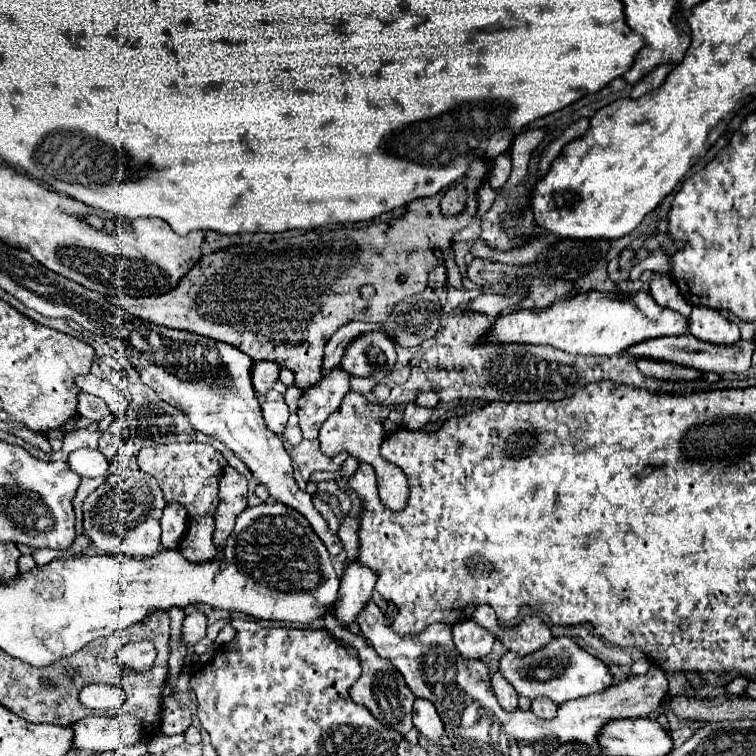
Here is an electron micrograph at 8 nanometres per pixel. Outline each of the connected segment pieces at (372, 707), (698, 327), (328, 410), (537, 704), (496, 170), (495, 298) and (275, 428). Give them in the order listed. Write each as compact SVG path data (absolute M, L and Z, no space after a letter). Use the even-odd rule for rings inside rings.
M332 610L325 613L325 629L329 629L337 639L353 645L357 651L359 651L359 661L361 661L361 667L363 667L363 675L353 683L353 687L349 689L349 695L351 699L357 703L357 705L363 705L365 709L369 709L369 713L385 723L389 729L405 735L413 723L411 723L411 711L413 711L413 701L415 701L415 695L409 691L409 687L405 685L405 679L401 679L401 673L385 659L381 659L373 647L369 647L369 643L363 639L363 637L357 637L353 635L351 631L345 631L332 615Z
M693 307L689 317L689 331L697 339L713 345L729 345L741 339L739 327L709 307Z
M333 369L325 379L307 389L299 399L297 411L301 433L305 437L313 435L315 439L325 419L341 405L341 399L345 397L347 391L349 391L349 375L343 369Z
M537 699L531 703L531 711L541 717L541 719L555 719L557 715L557 705L547 701L547 699Z
M503 151L501 155L497 155L493 159L495 167L493 167L492 174L488 180L490 187L494 191L501 189L513 171L513 161L511 161L511 155L509 151Z
M481 295L473 301L467 303L469 311L481 311L481 315L489 315L491 319L499 317L501 311L505 311L507 307L513 307L521 297L513 295L513 297L505 297L505 295Z
M267 401L261 405L263 407L263 419L267 423L267 427L275 433L275 435L281 435L285 425L287 425L287 419L289 419L289 407L285 401Z

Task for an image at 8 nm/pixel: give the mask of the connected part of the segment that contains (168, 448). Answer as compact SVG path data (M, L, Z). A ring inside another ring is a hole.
M171 443L145 447L137 457L139 469L153 475L165 495L167 503L181 503L187 509L189 523L187 533L179 543L181 555L193 563L205 563L215 557L213 531L215 531L215 509L219 503L219 477L227 467L227 459L211 445L203 443Z

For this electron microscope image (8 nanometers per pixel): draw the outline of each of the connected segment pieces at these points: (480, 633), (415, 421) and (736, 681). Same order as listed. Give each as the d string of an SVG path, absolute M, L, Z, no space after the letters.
M461 621L453 625L453 633L457 633L457 649L467 659L483 659L491 653L495 637L479 627L475 621Z
M411 403L405 407L403 413L405 413L403 415L403 427L409 427L409 430L419 430L429 423L432 409Z
M744 676L735 677L726 684L726 693L729 693L729 695L741 695L745 692L749 682L749 679Z

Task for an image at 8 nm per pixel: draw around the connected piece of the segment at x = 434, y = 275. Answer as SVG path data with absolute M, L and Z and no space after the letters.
M441 251L437 253L439 255L439 265L437 269L433 269L429 273L429 287L431 289L439 289L439 287L445 287L447 285L447 269L445 269L445 255L441 255Z

